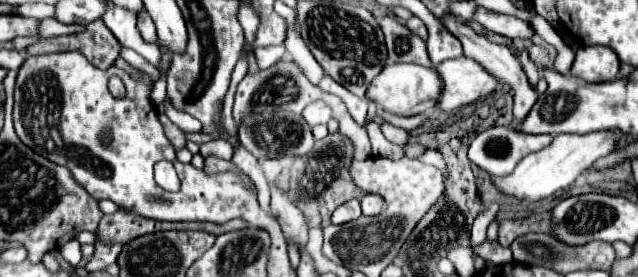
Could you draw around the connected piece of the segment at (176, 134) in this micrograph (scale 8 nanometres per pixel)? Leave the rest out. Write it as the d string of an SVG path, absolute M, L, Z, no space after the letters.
M160 115L160 123L164 127L164 133L168 137L168 141L174 145L174 149L184 149L186 147L186 141L184 141L184 131L180 131L168 117Z

